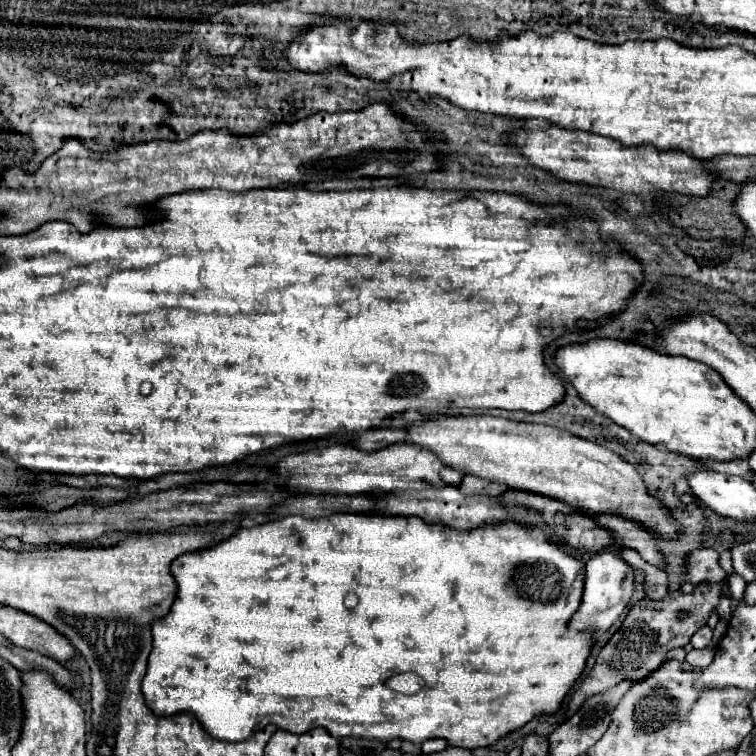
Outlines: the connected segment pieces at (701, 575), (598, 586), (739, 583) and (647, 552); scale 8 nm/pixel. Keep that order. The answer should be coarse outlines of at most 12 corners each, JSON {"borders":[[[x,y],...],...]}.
{"borders":[[[718,552],[688,554],[684,582],[722,582]],[[610,552],[586,562],[572,632],[602,636],[628,606],[632,568]],[[735,570],[729,575],[731,600],[743,597],[746,582]],[[596,514],[614,542],[634,548],[648,564],[662,568],[654,538],[620,514]]]}

